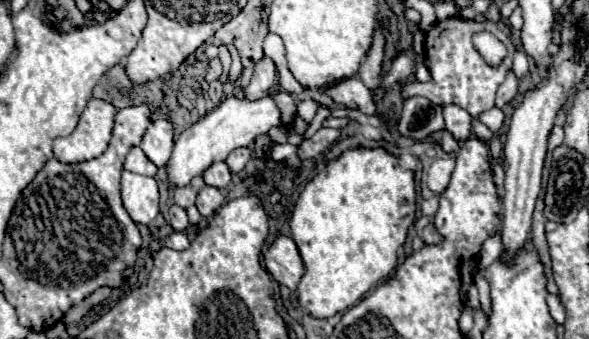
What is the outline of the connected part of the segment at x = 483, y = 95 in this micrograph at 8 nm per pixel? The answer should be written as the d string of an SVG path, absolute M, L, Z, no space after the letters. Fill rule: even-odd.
M452 16L452 18L446 18L446 20L434 22L434 26L426 32L424 52L426 52L426 68L430 72L430 80L428 82L408 80L408 82L400 84L402 98L410 98L410 96L418 94L418 96L424 96L424 98L432 100L434 104L442 104L442 106L456 104L456 106L464 108L466 112L478 116L484 110L494 108L496 90L506 80L508 72L512 70L512 56L516 52L516 46L512 44L512 38L494 22L488 22L488 20L486 22L476 22L476 20L462 20L460 16ZM480 30L494 32L508 46L510 56L496 68L488 66L472 46L472 34L480 32Z

